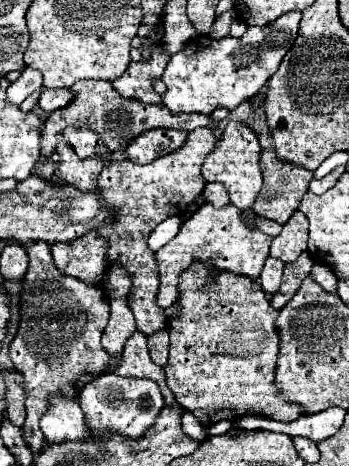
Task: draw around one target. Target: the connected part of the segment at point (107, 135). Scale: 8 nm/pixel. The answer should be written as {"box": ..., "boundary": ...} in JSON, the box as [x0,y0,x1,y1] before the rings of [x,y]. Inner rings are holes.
{"box":[41,79,211,159],"boundary":[[[83,79],[77,81],[71,87],[73,99],[67,107],[53,111],[41,129],[41,155],[45,159],[49,159],[59,141],[63,141],[63,131],[67,127],[75,127],[75,129],[93,129],[93,133],[97,133],[103,141],[103,145],[111,151],[111,153],[123,153],[131,141],[149,131],[149,129],[183,129],[183,131],[193,131],[195,127],[211,127],[211,117],[199,117],[199,113],[177,113],[173,115],[165,105],[143,105],[139,99],[127,99],[123,95],[119,95],[113,85],[109,81],[103,79]]]}

